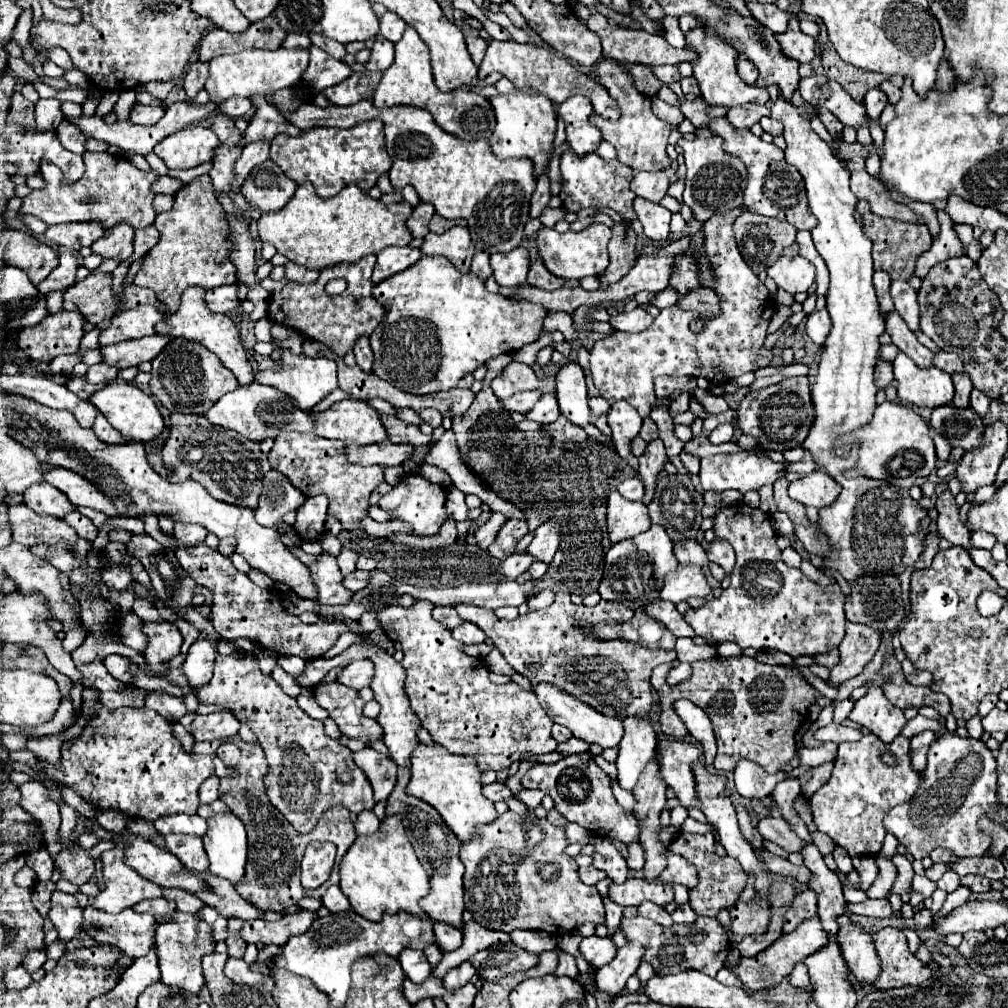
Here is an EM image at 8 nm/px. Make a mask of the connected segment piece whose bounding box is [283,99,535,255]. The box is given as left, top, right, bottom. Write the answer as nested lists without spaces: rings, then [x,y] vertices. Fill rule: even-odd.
[[[367,99],[347,105],[347,107],[317,107],[315,103],[301,103],[297,111],[289,113],[285,111],[283,117],[299,127],[299,129],[311,129],[311,127],[353,127],[365,119],[381,119],[385,123],[385,135],[387,135],[387,149],[391,155],[391,169],[389,179],[395,189],[401,189],[405,185],[413,185],[421,197],[421,201],[433,203],[435,211],[445,219],[465,219],[469,223],[469,233],[479,251],[485,251],[489,255],[493,253],[507,253],[515,249],[523,239],[523,227],[529,221],[529,201],[535,189],[535,177],[533,177],[533,163],[531,159],[497,159],[491,151],[491,145],[487,139],[477,141],[463,141],[455,135],[445,133],[439,125],[433,123],[433,117],[429,111],[411,107],[411,105],[397,105],[387,109],[375,109],[375,105]]]

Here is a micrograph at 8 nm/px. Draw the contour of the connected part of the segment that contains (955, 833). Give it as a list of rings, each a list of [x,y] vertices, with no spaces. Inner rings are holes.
[[[945,733],[939,735],[929,747],[923,783],[913,799],[893,807],[883,823],[887,831],[893,833],[897,841],[919,861],[937,847],[947,847],[959,857],[977,857],[991,845],[991,837],[981,831],[979,819],[993,819],[999,813],[1001,801],[997,799],[997,771],[993,753],[979,739]]]

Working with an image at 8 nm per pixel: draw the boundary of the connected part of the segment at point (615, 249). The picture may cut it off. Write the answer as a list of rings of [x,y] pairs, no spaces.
[[[621,221],[615,223],[613,227],[613,237],[609,241],[609,257],[611,263],[607,267],[607,271],[599,277],[601,285],[611,285],[617,283],[633,265],[635,265],[635,231],[631,227],[629,221]]]

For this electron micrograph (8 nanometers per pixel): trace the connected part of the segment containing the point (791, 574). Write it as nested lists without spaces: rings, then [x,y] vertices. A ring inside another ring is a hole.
[[[727,505],[717,509],[715,517],[715,535],[729,541],[737,553],[737,563],[731,573],[731,585],[723,589],[719,597],[709,599],[699,609],[689,609],[683,619],[693,627],[693,631],[703,637],[709,645],[717,645],[723,641],[733,641],[741,649],[777,649],[791,657],[803,655],[819,655],[837,647],[845,635],[845,595],[837,583],[821,589],[815,581],[807,579],[799,569],[787,567],[781,559],[781,549],[777,547],[777,533],[769,523],[769,515],[761,509],[753,509],[749,505]]]

